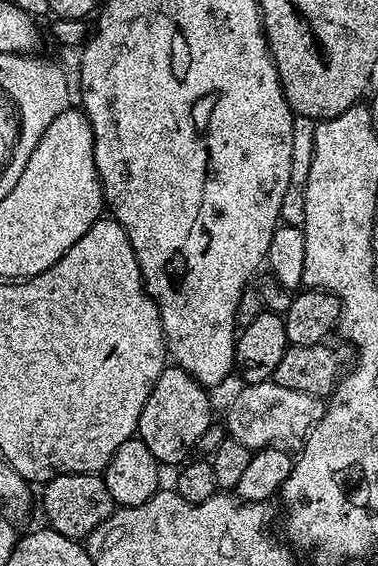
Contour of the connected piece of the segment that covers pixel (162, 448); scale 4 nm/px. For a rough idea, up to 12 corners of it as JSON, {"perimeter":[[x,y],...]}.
{"perimeter":[[163,367],[141,408],[137,437],[178,467],[213,424],[210,393]]}

